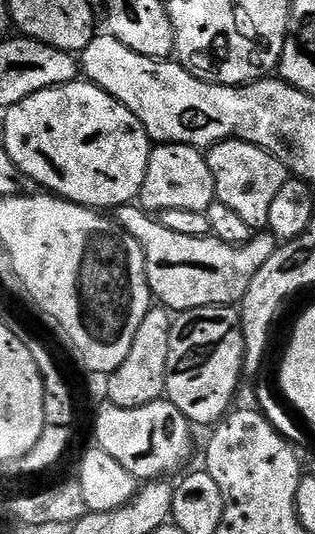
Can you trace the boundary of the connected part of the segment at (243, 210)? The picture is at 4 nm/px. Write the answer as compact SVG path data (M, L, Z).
M220 142L207 151L206 157L214 176L216 201L230 208L253 232L263 231L270 220L270 203L289 180L288 169L273 154L249 142Z

